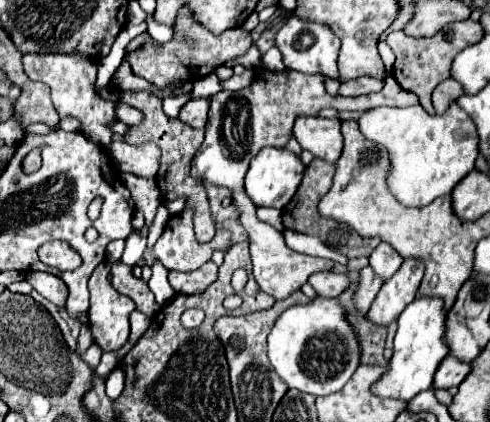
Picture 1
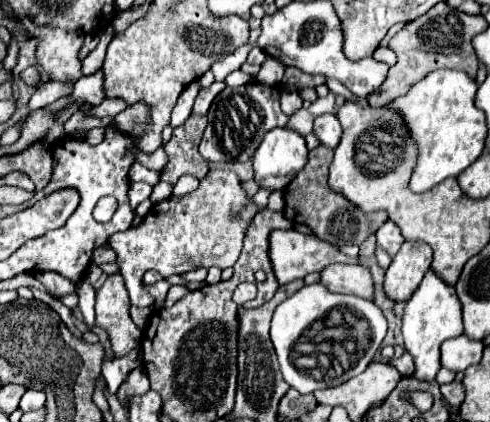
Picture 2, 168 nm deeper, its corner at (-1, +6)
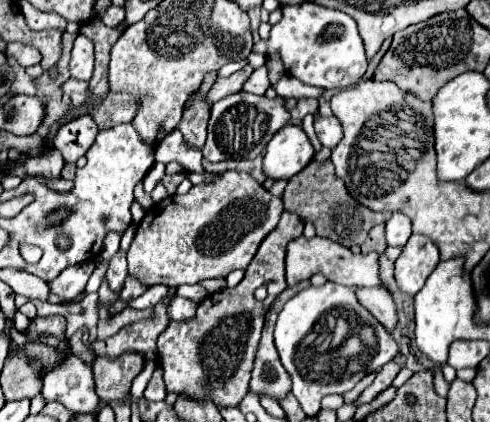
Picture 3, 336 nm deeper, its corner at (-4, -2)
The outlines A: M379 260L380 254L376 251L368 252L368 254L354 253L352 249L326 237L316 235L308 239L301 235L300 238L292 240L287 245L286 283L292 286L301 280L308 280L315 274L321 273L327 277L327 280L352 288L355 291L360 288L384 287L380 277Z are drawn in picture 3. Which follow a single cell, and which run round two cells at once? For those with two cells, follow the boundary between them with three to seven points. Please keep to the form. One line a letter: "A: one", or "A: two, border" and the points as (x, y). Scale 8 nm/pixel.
A: one

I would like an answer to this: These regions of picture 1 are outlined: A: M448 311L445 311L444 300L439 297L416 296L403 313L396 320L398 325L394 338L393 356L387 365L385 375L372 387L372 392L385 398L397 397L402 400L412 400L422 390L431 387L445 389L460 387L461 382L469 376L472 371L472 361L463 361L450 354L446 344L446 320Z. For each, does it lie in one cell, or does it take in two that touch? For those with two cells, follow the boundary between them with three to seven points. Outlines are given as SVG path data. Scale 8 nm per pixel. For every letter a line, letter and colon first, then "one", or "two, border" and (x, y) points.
A: two, border (449, 352), (434, 371), (432, 386)

